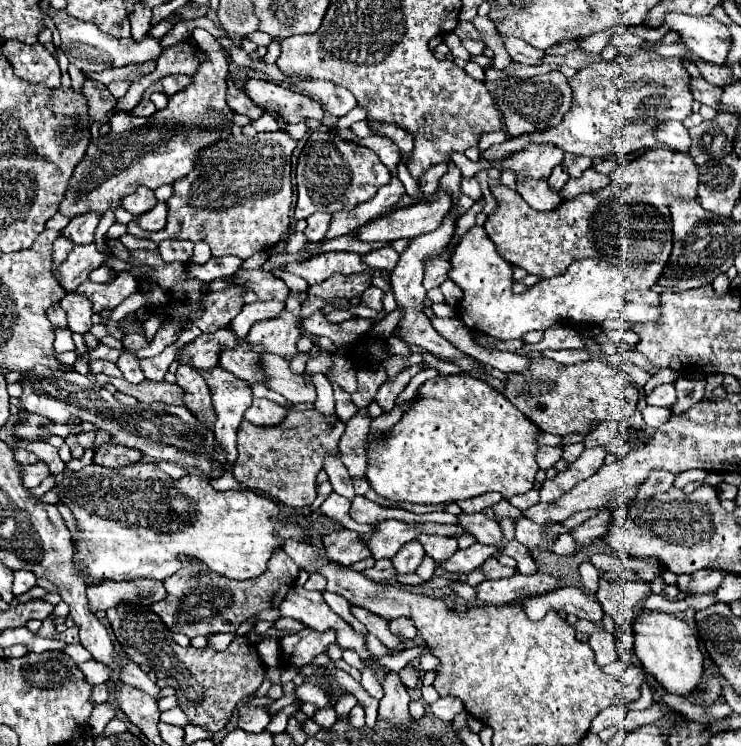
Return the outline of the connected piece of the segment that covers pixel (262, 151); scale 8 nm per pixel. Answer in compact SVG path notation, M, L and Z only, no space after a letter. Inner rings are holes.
M283 130L277 132L263 132L255 136L243 138L229 138L223 142L217 142L215 146L201 152L199 162L191 174L177 180L173 184L173 196L167 200L169 204L169 216L165 230L157 234L141 232L139 226L127 226L127 232L135 238L145 238L155 244L161 240L191 240L199 242L205 240L211 246L213 256L239 256L249 258L255 252L269 250L275 240L283 236L283 232L289 228L289 210L291 210L291 152L295 150L297 140L289 138Z

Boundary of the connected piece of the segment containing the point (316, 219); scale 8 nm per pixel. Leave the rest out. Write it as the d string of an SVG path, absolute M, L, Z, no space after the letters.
M317 212L313 216L307 218L307 228L305 228L305 234L307 234L307 240L309 242L321 242L325 238L325 232L329 230L329 222L331 222L331 214L325 214L325 212Z

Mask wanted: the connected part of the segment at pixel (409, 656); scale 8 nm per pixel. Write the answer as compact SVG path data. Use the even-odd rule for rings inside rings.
M423 644L414 648L405 649L404 651L393 656L379 656L378 658L375 658L373 662L378 665L385 666L388 670L400 672L400 670L403 669L408 663L421 656L423 647L428 648L426 644Z

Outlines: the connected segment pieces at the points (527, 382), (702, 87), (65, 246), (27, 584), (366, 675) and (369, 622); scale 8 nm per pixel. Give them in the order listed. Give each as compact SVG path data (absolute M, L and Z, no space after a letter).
M549 358L539 362L531 360L531 366L523 374L509 374L509 382L503 392L523 414L529 416L543 432L567 436L589 434L593 424L603 420L625 420L635 412L639 390L631 378L617 368L589 360L573 366L561 366Z
M691 78L691 94L697 102L705 104L705 106L711 106L711 108L719 108L719 102L721 102L721 94L723 90L719 86L713 86L709 82L705 82L703 78Z
M63 234L53 242L53 264L51 264L51 272L57 278L57 270L61 266L61 262L65 262L69 250L73 250L73 240L65 238Z
M17 570L13 572L13 594L19 596L23 592L27 592L29 588L35 586L35 574L29 574L27 570Z
M365 668L365 670L361 672L361 686L363 686L373 698L377 698L377 700L383 696L381 684L377 682L377 674L373 674L373 670L369 670L369 668Z
M351 606L351 614L363 622L367 626L367 630L371 634L375 634L389 650L397 650L401 646L401 638L393 638L393 634L389 634L389 622L369 610L361 610L359 606Z

